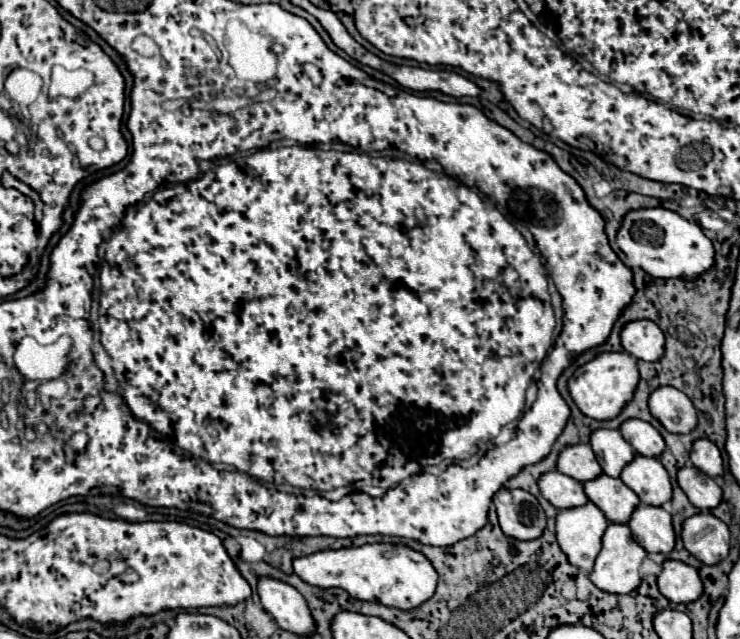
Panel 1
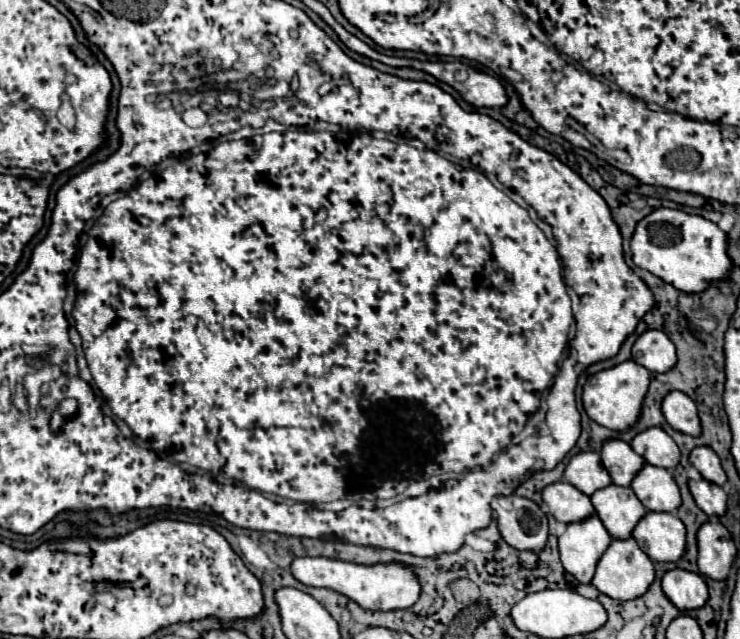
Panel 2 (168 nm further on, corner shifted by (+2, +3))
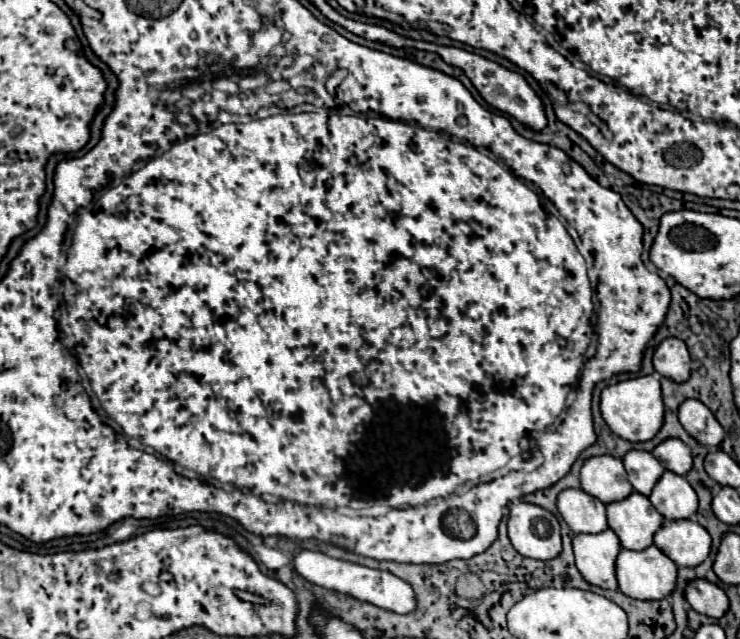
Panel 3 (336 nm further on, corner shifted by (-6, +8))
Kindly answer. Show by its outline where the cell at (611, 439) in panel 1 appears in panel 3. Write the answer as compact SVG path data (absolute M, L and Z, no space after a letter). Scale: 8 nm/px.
M631 450L625 454L625 470L629 474L629 482L635 488L635 492L649 496L651 488L657 484L659 476L663 476L665 468L659 464L659 460L655 460L655 456L651 456L649 452L639 452L639 450Z

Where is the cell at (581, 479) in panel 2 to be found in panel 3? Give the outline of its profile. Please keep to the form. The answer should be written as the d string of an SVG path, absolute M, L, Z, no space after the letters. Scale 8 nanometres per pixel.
M613 456L589 458L581 468L581 488L603 504L625 500L633 492L623 462Z

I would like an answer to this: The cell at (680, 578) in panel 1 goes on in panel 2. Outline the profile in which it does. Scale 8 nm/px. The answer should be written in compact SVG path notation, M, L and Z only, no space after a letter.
M671 569L663 575L661 587L665 595L677 609L699 609L705 605L709 591L707 583L699 573L691 573L685 569Z

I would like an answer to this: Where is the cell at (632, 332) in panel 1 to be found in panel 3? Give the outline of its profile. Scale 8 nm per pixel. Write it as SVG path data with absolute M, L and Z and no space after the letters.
M665 338L653 354L655 370L675 382L685 382L691 376L691 358L683 340Z

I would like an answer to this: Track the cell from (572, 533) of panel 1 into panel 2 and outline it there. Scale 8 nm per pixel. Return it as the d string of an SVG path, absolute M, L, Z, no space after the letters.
M595 513L583 521L567 523L565 533L559 537L559 553L565 571L579 583L591 583L595 565L609 543L611 535Z

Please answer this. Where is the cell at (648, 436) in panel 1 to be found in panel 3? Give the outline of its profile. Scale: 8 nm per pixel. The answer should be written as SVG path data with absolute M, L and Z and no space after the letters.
M669 438L665 442L661 442L655 450L653 456L663 464L665 470L671 470L679 476L685 476L691 470L693 458L691 458L691 450L687 444L683 444L677 438Z

